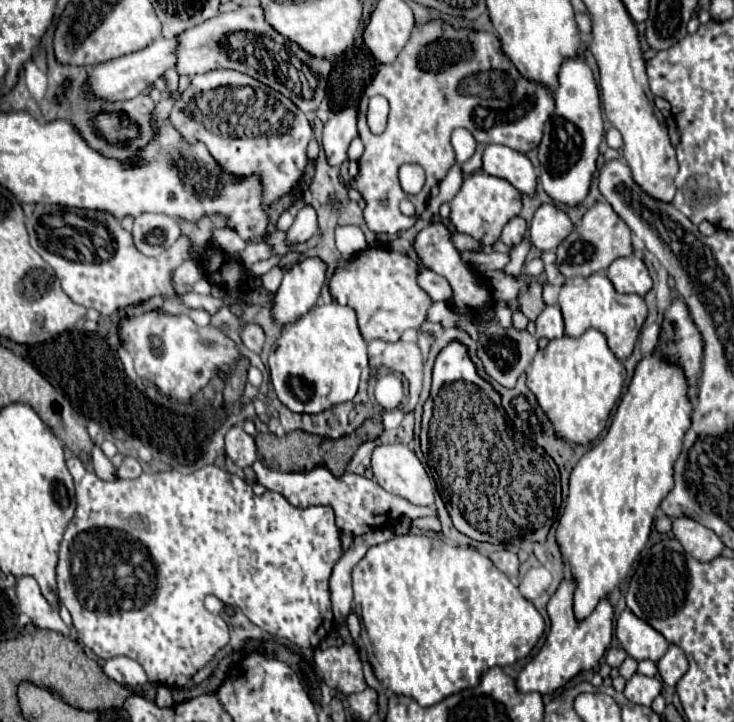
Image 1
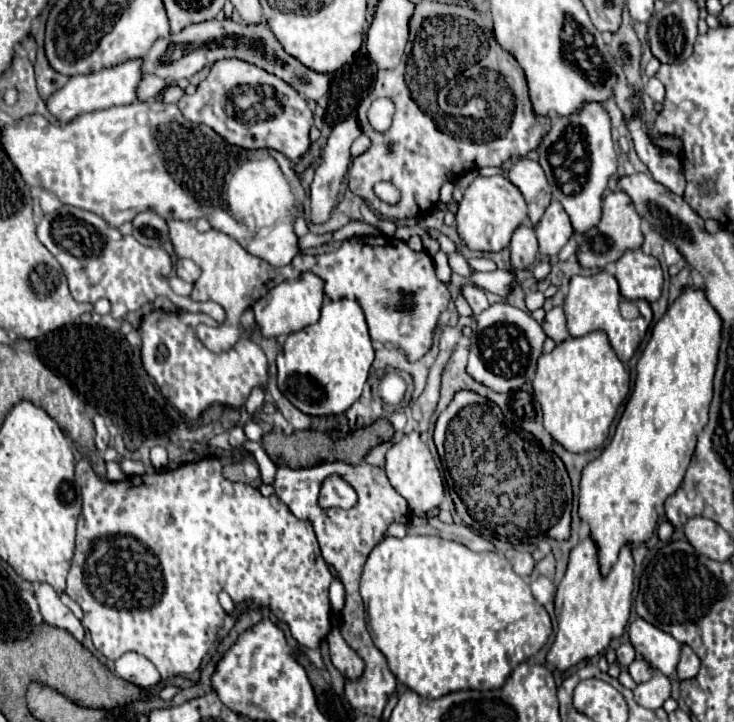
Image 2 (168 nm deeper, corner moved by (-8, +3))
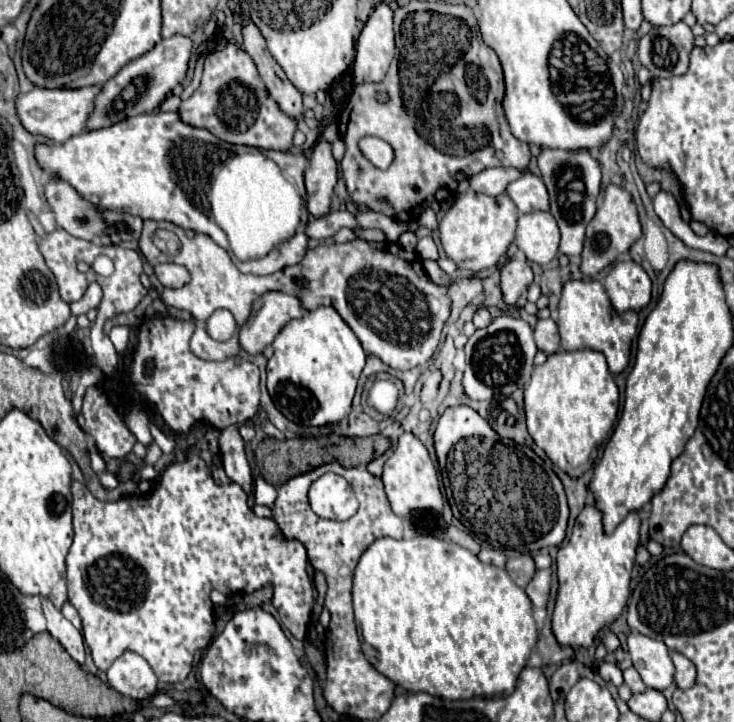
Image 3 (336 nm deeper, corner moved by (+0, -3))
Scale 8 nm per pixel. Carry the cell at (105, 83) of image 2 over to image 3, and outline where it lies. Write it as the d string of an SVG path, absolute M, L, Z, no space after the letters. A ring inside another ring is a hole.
M84 86L84 88L34 88L28 94L20 94L16 100L16 110L22 120L22 126L32 132L46 136L52 142L64 142L70 136L76 136L86 130L86 124L94 112L94 100L102 92L102 86Z

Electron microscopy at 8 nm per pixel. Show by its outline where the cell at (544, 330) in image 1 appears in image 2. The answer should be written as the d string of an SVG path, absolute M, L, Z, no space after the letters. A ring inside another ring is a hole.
M556 306L550 312L546 312L546 318L542 322L542 328L544 328L546 336L552 338L556 344L560 344L560 342L564 342L564 340L570 338L568 328L566 328L566 316L564 316L562 306Z

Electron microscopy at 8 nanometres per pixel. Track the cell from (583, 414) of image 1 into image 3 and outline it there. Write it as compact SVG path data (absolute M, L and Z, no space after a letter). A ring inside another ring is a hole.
M582 348L574 352L558 350L534 368L524 388L526 426L534 442L546 456L572 478L594 466L600 444L608 438L618 416L620 392L608 370L602 352Z

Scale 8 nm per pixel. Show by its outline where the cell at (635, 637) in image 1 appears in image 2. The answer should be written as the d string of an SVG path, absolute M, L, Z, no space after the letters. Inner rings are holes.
M636 618L628 628L632 646L636 652L642 652L648 666L654 670L670 676L676 672L678 660L680 660L680 642L672 638L670 634L654 628L642 618Z

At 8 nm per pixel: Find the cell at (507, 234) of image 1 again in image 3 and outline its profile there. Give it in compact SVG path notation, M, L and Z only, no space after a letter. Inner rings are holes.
M510 258L500 270L500 286L504 300L514 304L520 294L526 292L526 286L532 282L532 268L522 258Z

